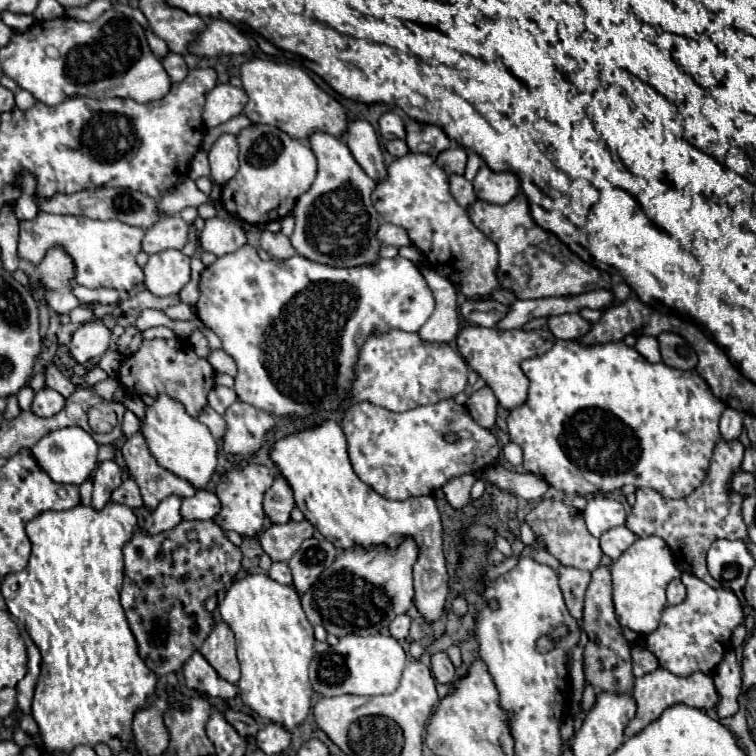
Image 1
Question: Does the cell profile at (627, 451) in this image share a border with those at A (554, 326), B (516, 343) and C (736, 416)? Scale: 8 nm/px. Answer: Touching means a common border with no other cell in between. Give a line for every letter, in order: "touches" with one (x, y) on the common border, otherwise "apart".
A: touches (565, 339)
B: touches (527, 376)
C: touches (718, 423)

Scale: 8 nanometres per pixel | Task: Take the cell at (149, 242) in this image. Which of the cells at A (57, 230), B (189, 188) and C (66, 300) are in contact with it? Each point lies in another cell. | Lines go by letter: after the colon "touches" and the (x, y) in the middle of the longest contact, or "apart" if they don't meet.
A: touches (141, 241)
B: touches (170, 215)
C: apart

